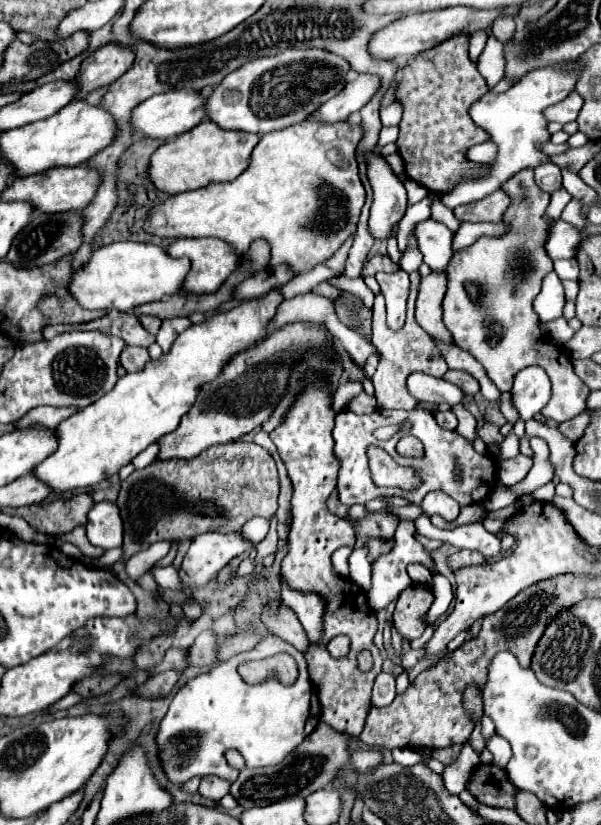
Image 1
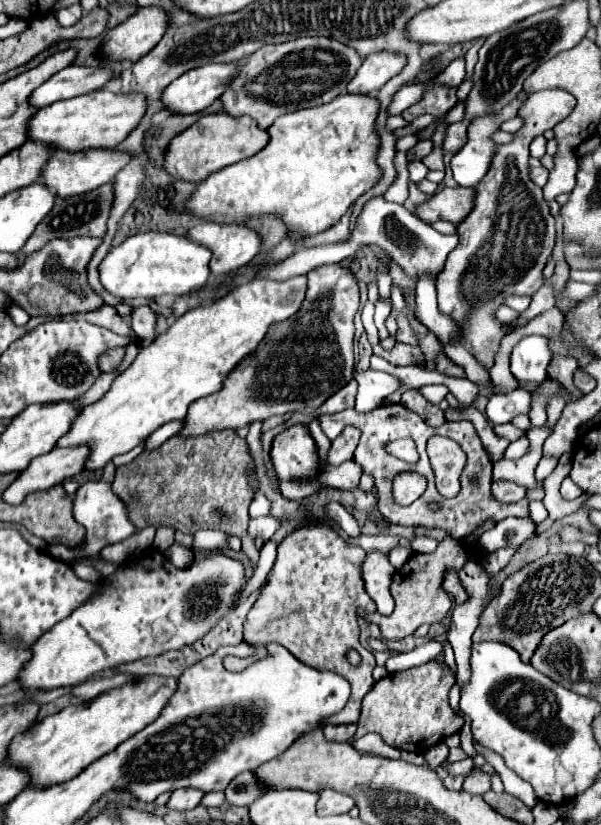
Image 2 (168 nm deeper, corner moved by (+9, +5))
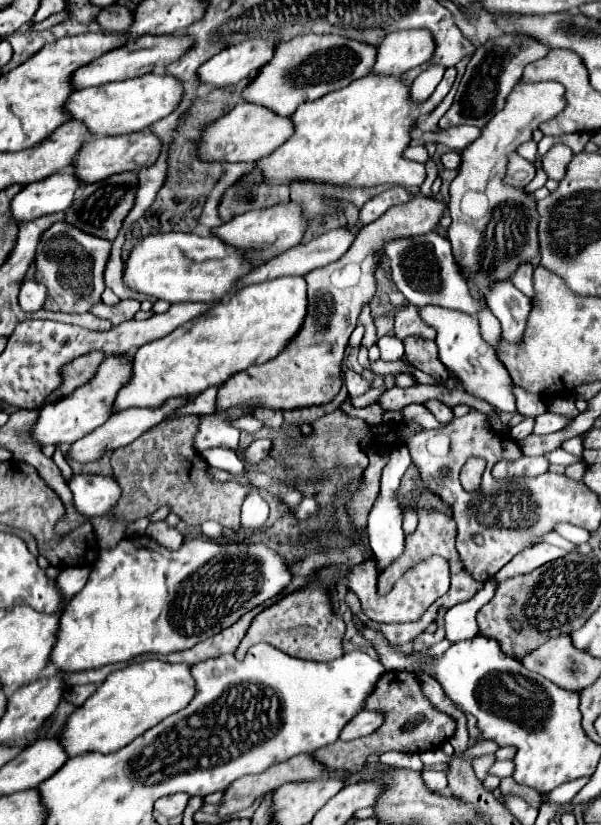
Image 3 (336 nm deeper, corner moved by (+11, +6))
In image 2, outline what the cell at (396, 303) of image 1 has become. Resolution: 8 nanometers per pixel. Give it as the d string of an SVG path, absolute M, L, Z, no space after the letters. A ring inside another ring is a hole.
M379 298L377 304L375 304L375 326L379 328L379 338L381 338L381 340L389 336L389 332L387 332L387 328L385 328L385 318L389 316L389 312L391 312L391 304Z

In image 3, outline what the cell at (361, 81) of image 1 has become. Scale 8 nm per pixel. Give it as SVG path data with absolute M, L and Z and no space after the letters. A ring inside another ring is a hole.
M409 29L389 33L377 49L373 73L377 75L403 75L427 63L433 57L435 39L427 29Z

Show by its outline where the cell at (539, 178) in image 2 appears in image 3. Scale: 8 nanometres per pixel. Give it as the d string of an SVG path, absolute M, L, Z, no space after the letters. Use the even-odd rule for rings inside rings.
M517 153L509 155L507 173L505 173L505 183L507 185L513 185L513 187L521 187L523 189L533 177L535 177L535 169L533 169L533 163L531 161L525 161Z

